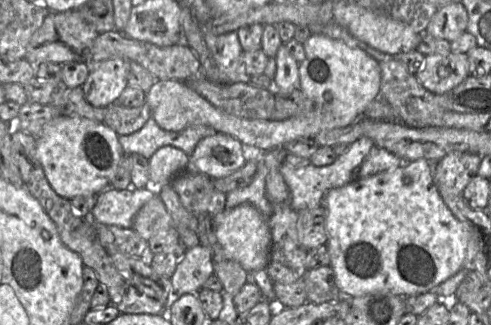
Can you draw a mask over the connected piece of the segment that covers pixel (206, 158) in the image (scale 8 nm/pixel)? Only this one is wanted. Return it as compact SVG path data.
M216 132L199 141L191 156L188 168L190 168L189 170L192 170L195 166L198 173L216 179L230 175L241 168L246 161L243 144L238 139L222 132Z

